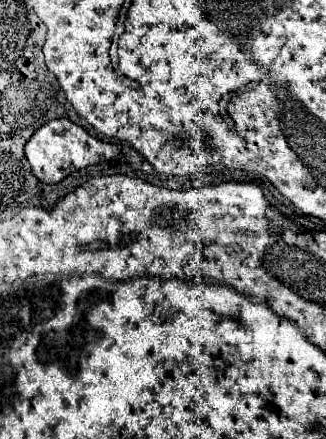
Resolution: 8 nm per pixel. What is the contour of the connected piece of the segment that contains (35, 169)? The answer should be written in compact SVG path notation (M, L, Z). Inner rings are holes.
M52 119L50 123L42 125L26 143L24 147L26 159L32 167L32 173L42 181L42 183L60 183L66 179L70 173L84 169L88 165L96 165L108 159L114 159L120 153L118 145L100 141L92 135L88 135L80 125L68 121L68 119Z

